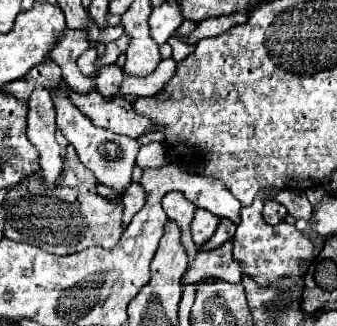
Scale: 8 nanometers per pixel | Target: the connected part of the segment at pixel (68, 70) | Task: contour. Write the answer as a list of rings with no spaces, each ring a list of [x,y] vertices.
[[[65,30],[65,34],[51,52],[51,60],[61,68],[65,82],[77,92],[87,92],[95,88],[95,82],[85,78],[75,64],[79,54],[85,52],[89,46],[91,42],[87,40],[87,30]]]

